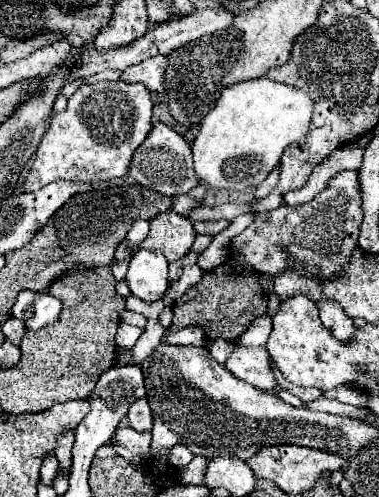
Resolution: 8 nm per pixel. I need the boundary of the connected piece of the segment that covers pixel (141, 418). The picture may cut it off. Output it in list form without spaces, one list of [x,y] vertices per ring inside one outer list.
[[[146,398],[136,400],[130,406],[126,418],[128,418],[128,426],[136,432],[150,432],[152,430],[152,412],[150,412],[150,406],[148,406]]]

